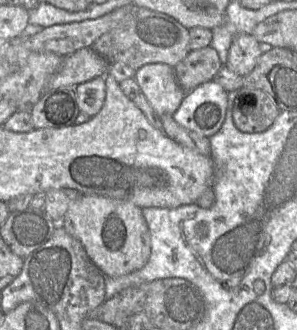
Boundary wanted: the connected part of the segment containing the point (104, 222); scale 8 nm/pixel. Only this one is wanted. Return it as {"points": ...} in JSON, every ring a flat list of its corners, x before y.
{"points":[[82,195,70,203,58,224,78,240,92,263,106,276,119,277,145,266,151,254,148,225,142,209,131,202,96,195]]}

